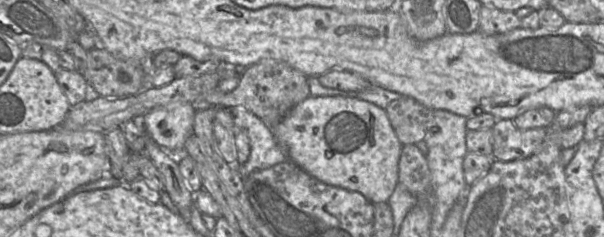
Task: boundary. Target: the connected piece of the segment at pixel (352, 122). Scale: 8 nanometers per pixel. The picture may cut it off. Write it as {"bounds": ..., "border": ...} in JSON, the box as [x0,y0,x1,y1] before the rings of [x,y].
{"bounds":[273,97,402,204],"border":[[[313,97],[292,108],[273,134],[287,159],[317,180],[361,193],[372,204],[387,202],[398,183],[402,144],[386,110],[357,98]]]}

